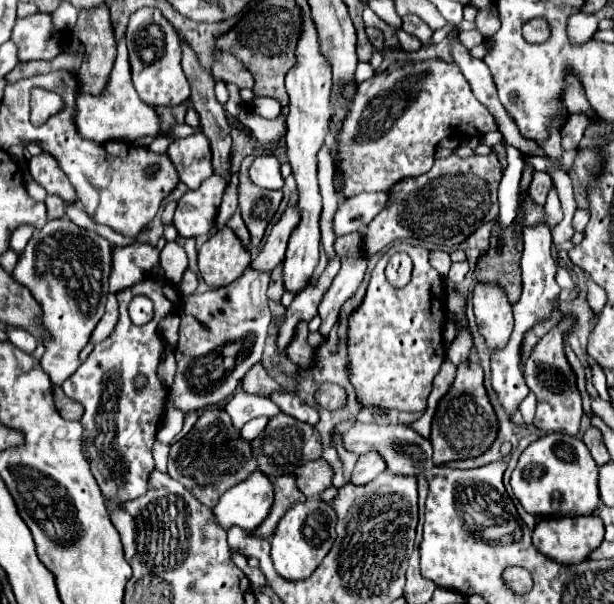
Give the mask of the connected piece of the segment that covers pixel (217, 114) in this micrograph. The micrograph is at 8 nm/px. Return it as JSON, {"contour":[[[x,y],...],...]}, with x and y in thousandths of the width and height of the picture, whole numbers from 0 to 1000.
{"contour":[[[296,70],[296,113],[303,119],[303,129],[309,136],[309,146],[313,146],[313,159],[309,166],[316,169],[316,179],[319,185],[326,189],[326,205],[329,205],[329,219],[342,228],[342,238],[345,238],[345,272],[349,272],[349,285],[362,288],[371,295],[371,255],[375,255],[375,242],[378,242],[378,228],[375,228],[375,209],[368,202],[368,185],[362,179],[362,172],[352,166],[349,159],[349,129],[332,119],[319,99],[319,93],[313,89],[313,83]]]}

